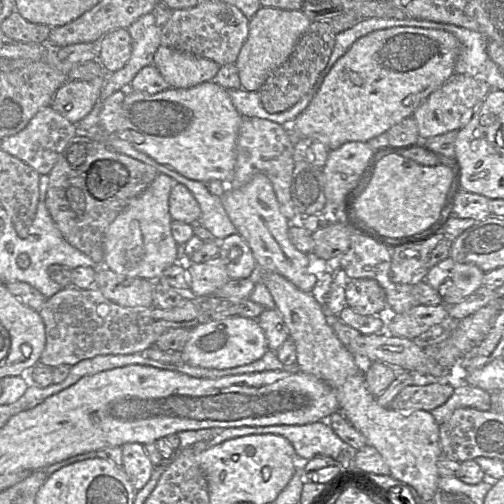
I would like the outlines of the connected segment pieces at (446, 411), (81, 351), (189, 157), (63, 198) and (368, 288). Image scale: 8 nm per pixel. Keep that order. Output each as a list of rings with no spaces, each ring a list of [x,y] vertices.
[[[461,385],[454,388],[450,398],[441,406],[430,411],[435,421],[440,425],[447,421],[458,408],[475,408],[490,411],[490,393],[471,385]]]
[[[65,287],[46,299],[38,311],[45,325],[45,347],[39,364],[50,367],[73,366],[98,355],[134,354],[154,346],[165,332],[176,328],[192,329],[199,324],[231,316],[257,319],[265,310],[262,305],[245,299],[227,299],[215,295],[190,296],[183,305],[171,309],[159,307],[129,308],[106,298],[96,288]]]
[[[206,81],[190,88],[168,88],[156,94],[125,90],[121,108],[121,133],[118,135],[158,163],[183,176],[201,182],[220,180],[227,185],[234,175],[238,131],[243,116],[234,107],[227,89]]]
[[[74,136],[48,173],[45,205],[63,238],[94,262],[104,264],[107,228],[158,174],[149,164],[116,152],[104,143]]]
[[[374,279],[349,280],[345,296],[346,305],[358,314],[384,316],[387,313],[386,292]]]

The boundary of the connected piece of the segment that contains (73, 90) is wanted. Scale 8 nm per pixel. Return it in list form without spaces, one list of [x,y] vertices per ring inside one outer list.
[[[106,79],[67,80],[55,93],[50,106],[73,124],[87,116],[99,100]]]

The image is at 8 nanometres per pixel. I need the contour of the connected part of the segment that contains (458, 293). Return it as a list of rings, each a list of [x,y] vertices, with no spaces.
[[[452,258],[429,269],[425,281],[438,291],[442,304],[457,304],[483,285],[485,272],[472,263],[460,263]]]

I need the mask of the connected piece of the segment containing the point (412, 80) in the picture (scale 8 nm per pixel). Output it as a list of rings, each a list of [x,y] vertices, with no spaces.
[[[392,27],[357,39],[333,65],[309,105],[289,126],[294,137],[313,137],[335,150],[346,142],[368,142],[411,117],[418,106],[455,73],[459,41],[450,32]]]

